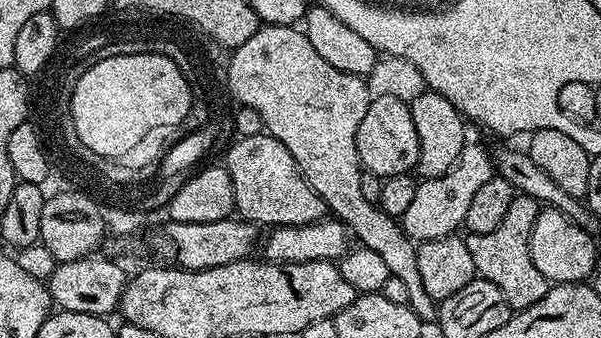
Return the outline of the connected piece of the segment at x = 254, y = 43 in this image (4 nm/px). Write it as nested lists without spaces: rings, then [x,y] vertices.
[[[259,26],[258,31],[252,33],[252,37],[248,37],[248,41],[244,41],[244,45],[233,48],[232,52],[230,68],[228,69],[228,81],[230,82],[229,94],[234,94],[235,97],[239,99],[237,102],[241,104],[241,106],[251,107],[252,109],[256,109],[256,113],[260,113],[263,128],[265,128],[269,135],[276,137],[276,141],[280,141],[280,145],[284,145],[284,149],[288,149],[288,153],[292,153],[292,157],[296,161],[300,173],[308,181],[308,185],[312,185],[312,189],[316,189],[316,193],[320,193],[320,197],[325,201],[327,212],[329,212],[333,218],[337,219],[339,223],[343,223],[347,232],[349,232],[353,238],[354,235],[358,238],[357,242],[361,244],[361,246],[367,247],[368,249],[376,249],[376,253],[380,253],[380,258],[384,261],[384,265],[388,265],[390,274],[400,277],[400,281],[404,281],[404,286],[408,289],[408,306],[411,307],[423,321],[433,320],[436,315],[436,301],[432,296],[428,295],[427,290],[424,289],[423,282],[420,281],[419,262],[417,260],[418,248],[415,240],[411,239],[410,236],[403,231],[401,222],[399,222],[395,216],[385,215],[378,204],[368,202],[364,197],[363,191],[360,189],[360,177],[362,176],[364,168],[356,153],[356,129],[360,129],[360,121],[364,121],[364,113],[368,113],[368,105],[372,98],[372,90],[370,91],[369,85],[366,84],[367,80],[363,78],[363,76],[341,72],[340,69],[333,68],[332,65],[320,57],[320,54],[316,53],[316,50],[314,50],[306,36],[305,30],[299,29],[297,26]]]

